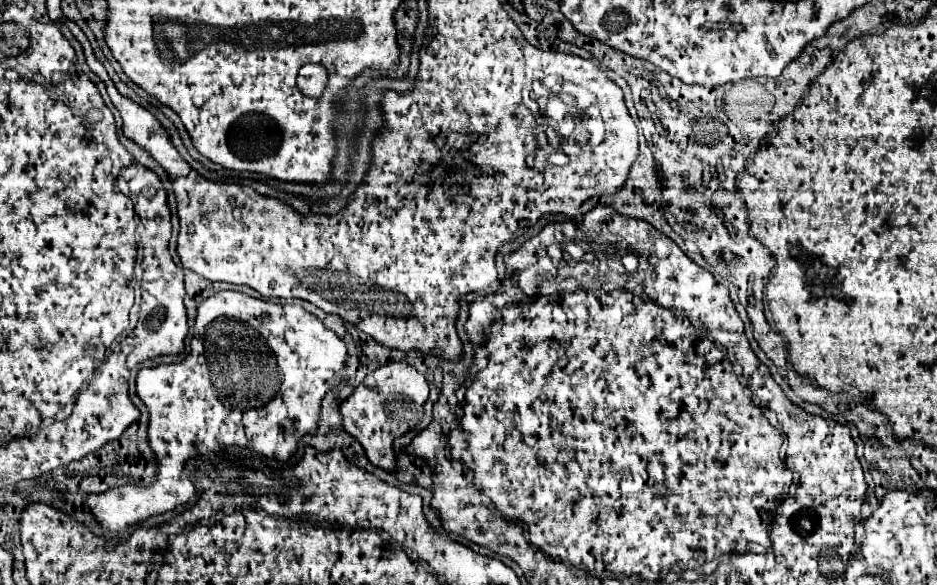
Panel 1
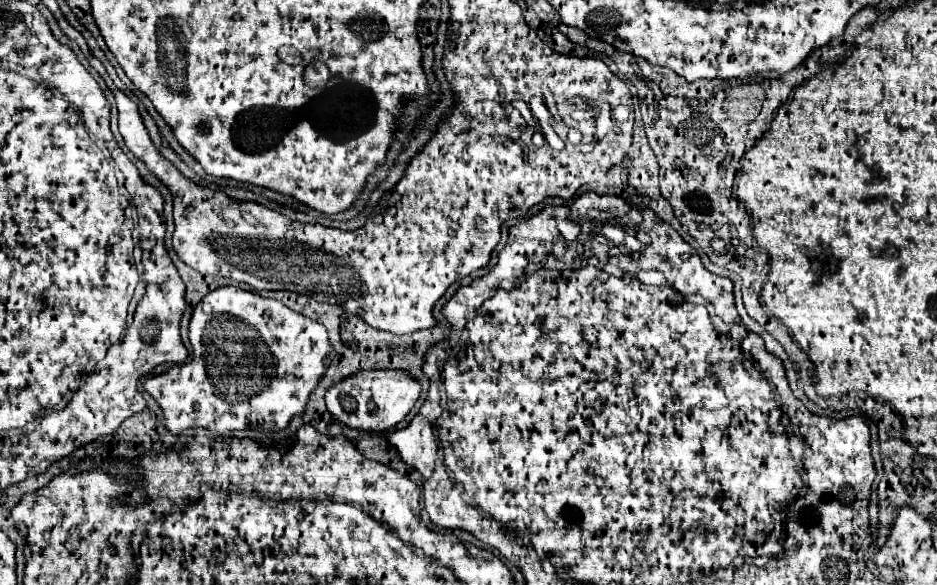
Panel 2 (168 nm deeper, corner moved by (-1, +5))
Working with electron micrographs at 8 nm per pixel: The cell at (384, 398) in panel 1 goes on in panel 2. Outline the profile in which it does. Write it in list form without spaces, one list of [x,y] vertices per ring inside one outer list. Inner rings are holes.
[[[372,370],[354,374],[326,392],[328,412],[352,430],[380,434],[380,420],[402,420],[420,396],[420,384],[408,370]]]

